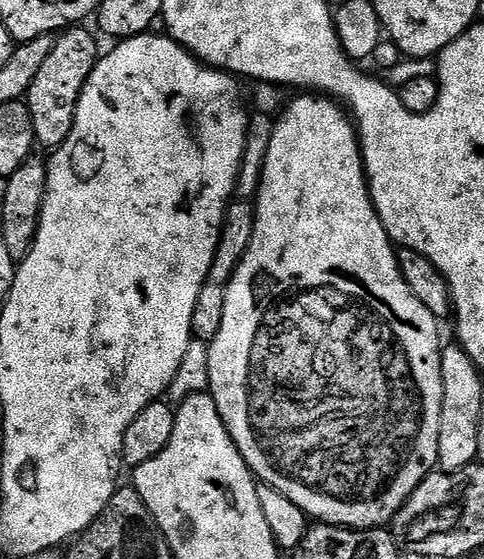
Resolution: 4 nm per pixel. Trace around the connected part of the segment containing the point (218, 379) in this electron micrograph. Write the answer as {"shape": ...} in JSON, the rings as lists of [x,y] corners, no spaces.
{"shape":[[[300,94],[296,101],[289,103],[279,113],[278,119],[272,125],[272,137],[270,138],[270,150],[266,154],[264,170],[260,174],[260,191],[255,197],[256,221],[254,222],[254,238],[250,238],[250,246],[244,257],[240,259],[240,265],[232,281],[228,283],[226,290],[226,306],[222,314],[222,326],[218,334],[210,341],[208,353],[210,354],[210,382],[208,392],[214,398],[218,406],[218,414],[222,422],[228,427],[232,441],[238,446],[238,450],[244,455],[244,460],[252,470],[260,484],[268,484],[271,488],[277,488],[294,506],[301,508],[305,516],[321,524],[335,524],[337,528],[354,528],[363,530],[365,528],[383,528],[391,525],[393,518],[398,514],[401,506],[414,494],[414,490],[433,472],[438,465],[438,434],[440,433],[440,419],[442,418],[442,366],[440,365],[441,321],[437,320],[422,302],[414,296],[410,286],[406,284],[406,278],[402,276],[400,269],[400,258],[388,231],[382,226],[382,218],[378,218],[376,208],[372,205],[372,192],[368,189],[368,175],[364,172],[364,155],[360,152],[360,138],[356,134],[355,123],[350,119],[349,113],[335,100],[319,94]]]}

